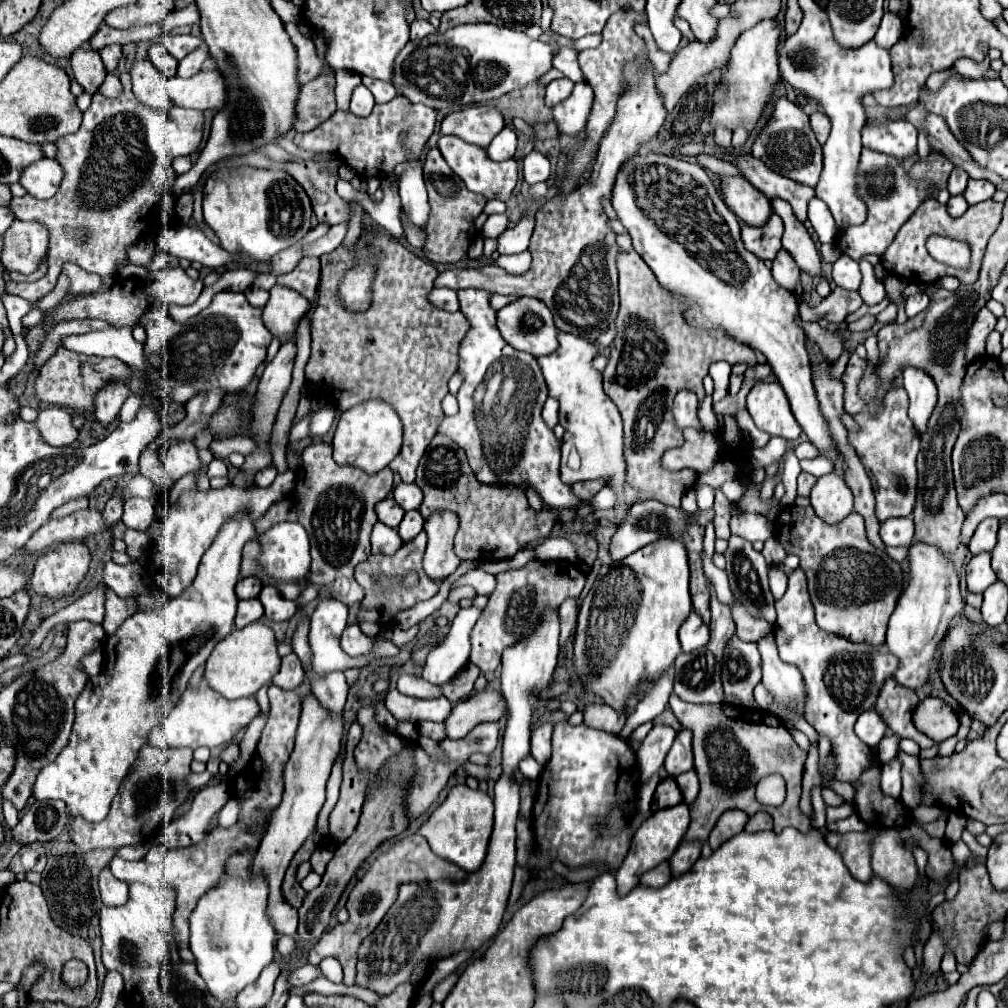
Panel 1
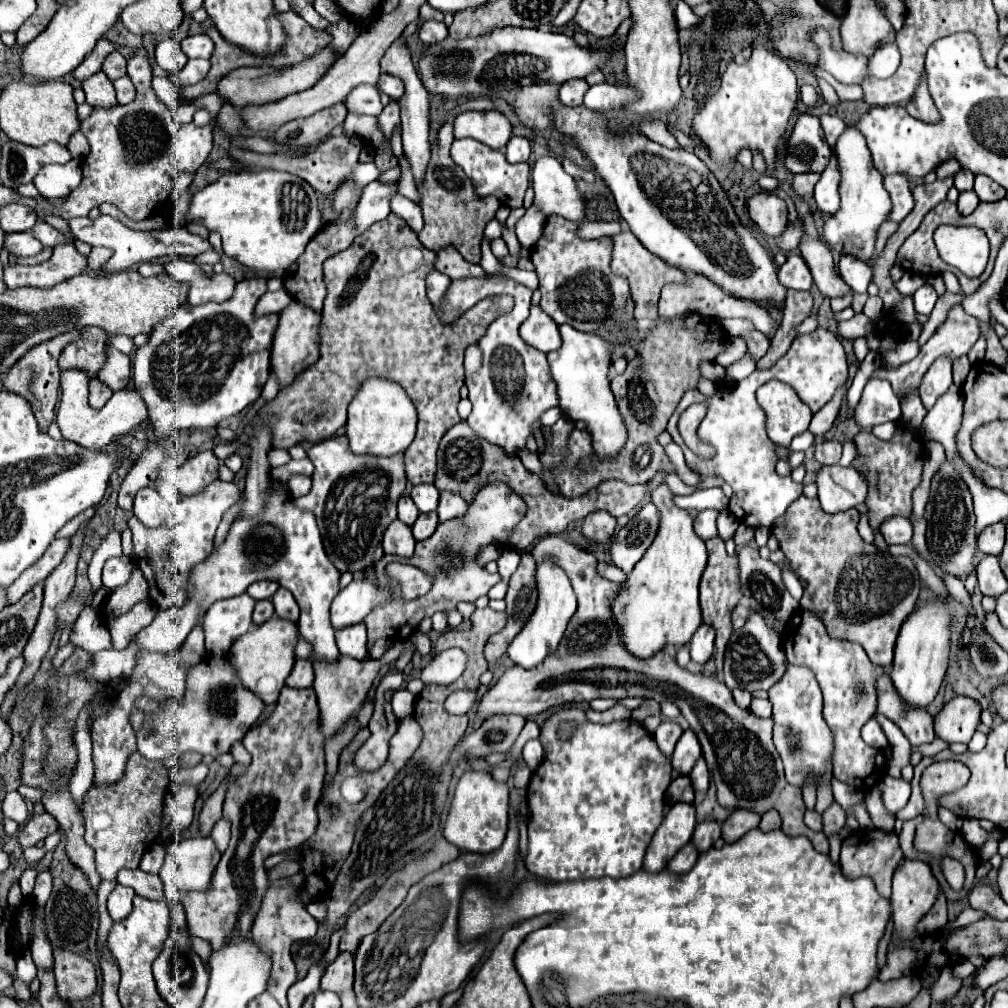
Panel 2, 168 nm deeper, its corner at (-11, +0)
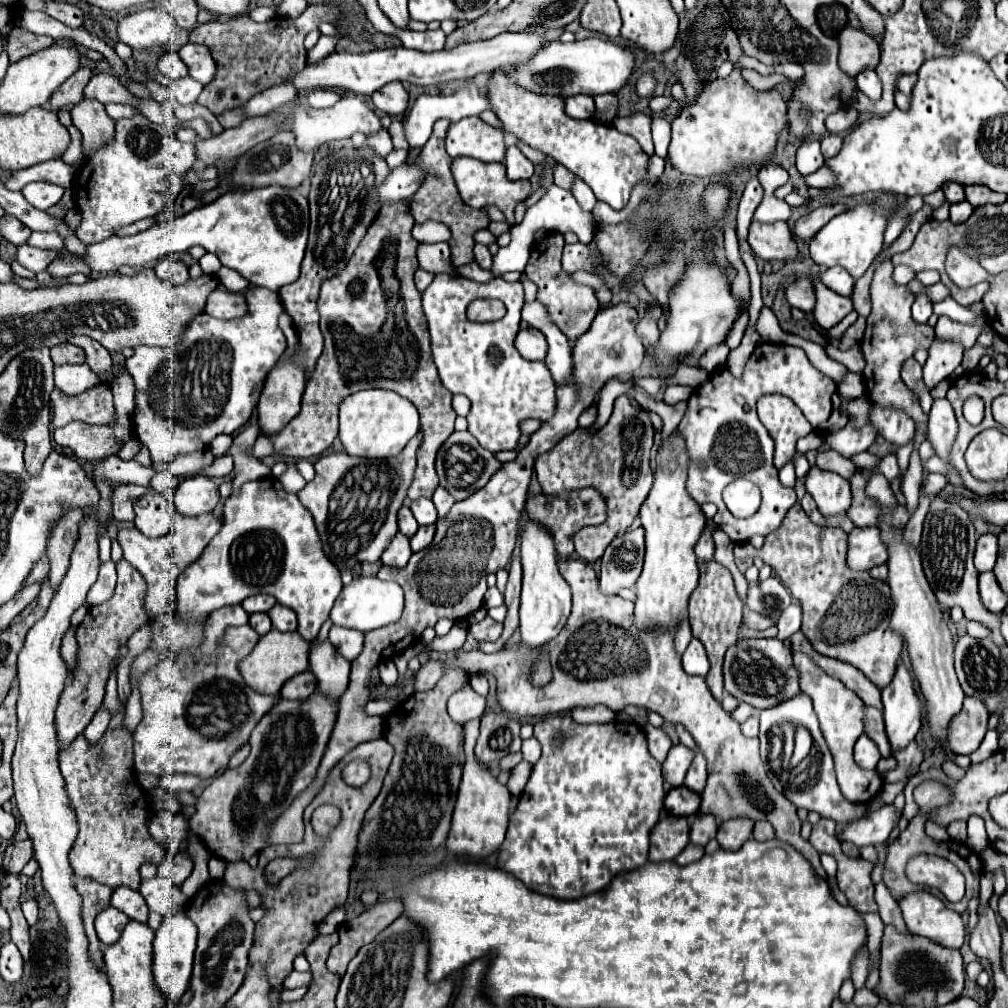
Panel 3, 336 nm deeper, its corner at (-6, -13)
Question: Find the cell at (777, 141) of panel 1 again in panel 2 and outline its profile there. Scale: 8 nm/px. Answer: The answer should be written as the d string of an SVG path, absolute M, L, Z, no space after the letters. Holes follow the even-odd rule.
M806 112L800 114L788 140L784 166L792 174L800 174L800 172L822 174L830 158L832 158L832 148L824 140L824 132L820 128L818 116Z

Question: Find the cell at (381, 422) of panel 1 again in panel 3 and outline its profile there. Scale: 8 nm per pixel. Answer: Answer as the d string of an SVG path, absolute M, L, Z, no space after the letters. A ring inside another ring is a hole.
M367 389L349 395L339 405L339 439L349 455L357 457L395 457L407 441L419 431L419 413L415 405L395 391Z

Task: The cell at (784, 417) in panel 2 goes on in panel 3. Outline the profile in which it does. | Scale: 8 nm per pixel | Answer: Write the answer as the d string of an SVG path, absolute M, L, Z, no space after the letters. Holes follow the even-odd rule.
M763 395L757 401L757 413L775 441L775 467L781 469L797 453L797 439L811 433L813 427L797 405L785 395Z

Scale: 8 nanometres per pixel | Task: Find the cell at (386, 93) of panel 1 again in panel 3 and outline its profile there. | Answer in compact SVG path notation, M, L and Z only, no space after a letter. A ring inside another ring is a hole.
M387 83L387 85L383 85L383 89L377 89L371 95L371 99L373 99L373 105L379 111L395 117L395 115L405 113L409 95L407 95L407 91L405 91L405 87L401 83Z

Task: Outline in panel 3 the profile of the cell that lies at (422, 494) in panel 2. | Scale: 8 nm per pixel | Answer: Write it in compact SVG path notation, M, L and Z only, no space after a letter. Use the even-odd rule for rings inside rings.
M417 499L411 503L411 511L419 525L433 525L437 521L437 509L431 499Z

